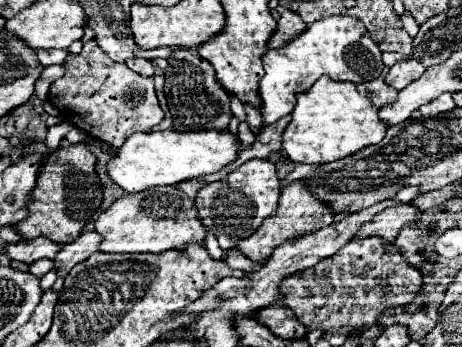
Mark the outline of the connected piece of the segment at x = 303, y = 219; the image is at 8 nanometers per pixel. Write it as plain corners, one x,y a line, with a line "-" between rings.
296,181
296,183
282,189
282,195
280,195
280,201
278,201
278,211
274,215
266,217
266,221
262,221
262,225
248,239
242,239
240,243
236,243
236,247
250,261
266,263
270,259
272,251
276,247
280,247
282,243
294,241
294,239
298,239
302,235
314,233
318,229
324,229
324,227
328,227
332,223
334,223
332,211
324,203
318,203
318,199
310,199
310,195
306,195
306,191
302,191
302,183

